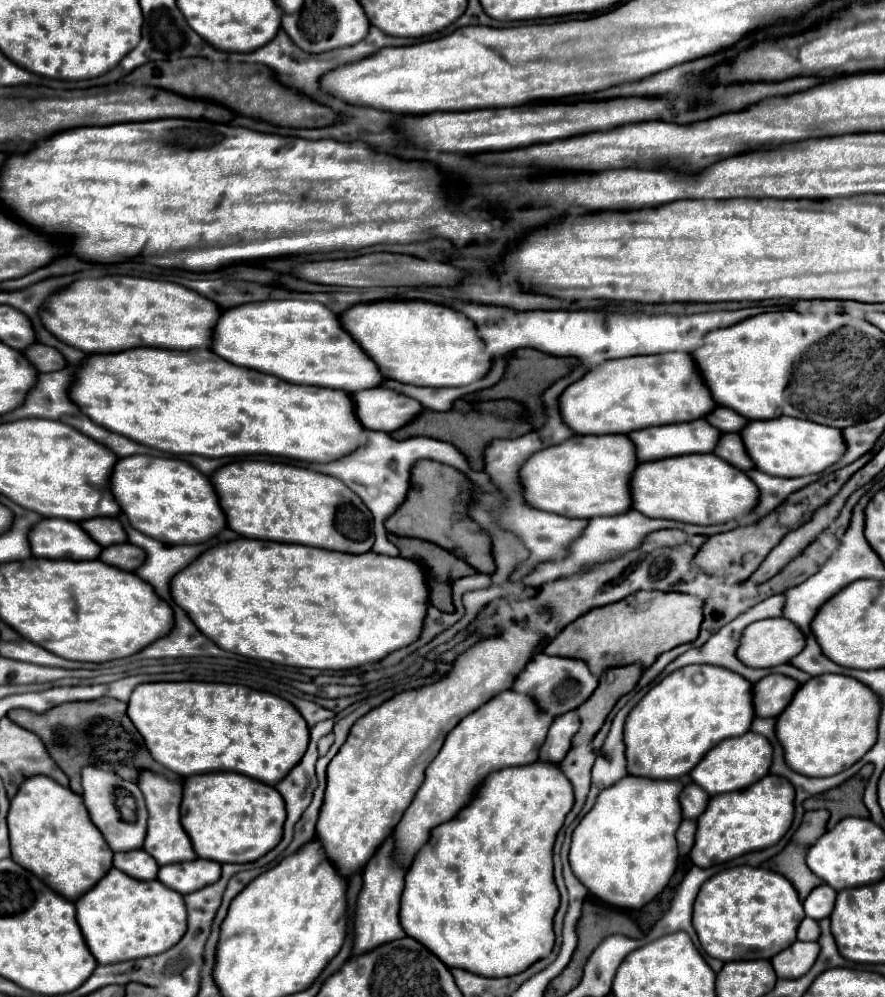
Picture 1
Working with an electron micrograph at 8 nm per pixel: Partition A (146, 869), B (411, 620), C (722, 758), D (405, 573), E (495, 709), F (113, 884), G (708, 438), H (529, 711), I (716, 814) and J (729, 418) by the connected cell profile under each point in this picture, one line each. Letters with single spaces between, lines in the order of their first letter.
A
B D
C
E H
F
G
I
J

